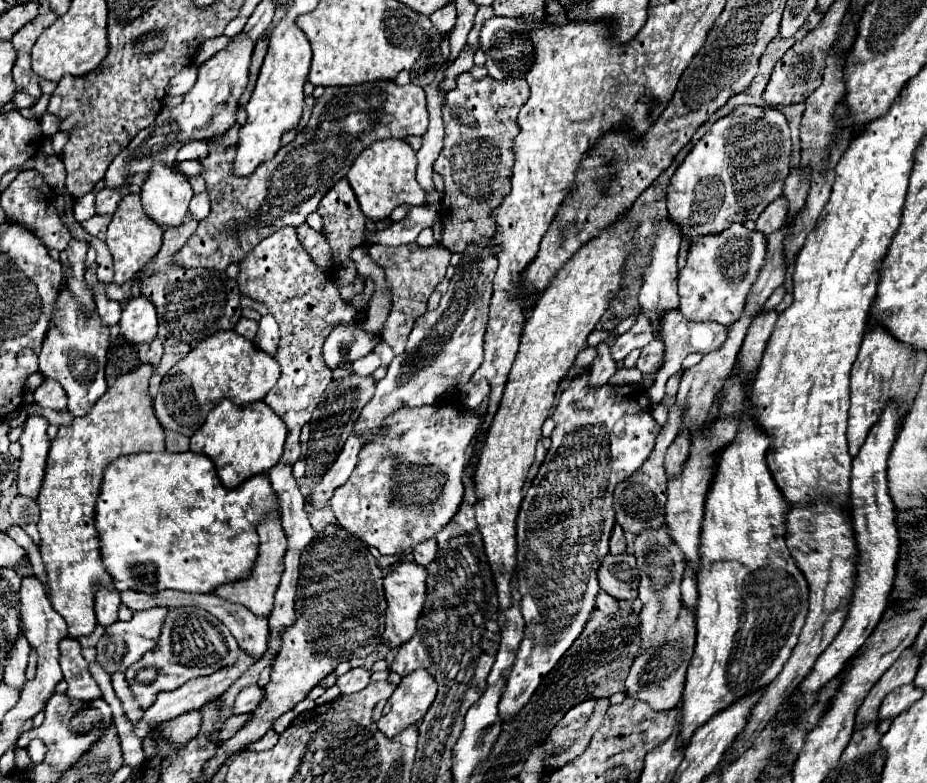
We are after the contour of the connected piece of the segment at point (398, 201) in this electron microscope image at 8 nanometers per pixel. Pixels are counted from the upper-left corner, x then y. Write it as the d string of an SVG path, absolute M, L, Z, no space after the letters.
M384 139L372 143L368 149L356 157L348 175L346 175L362 213L372 219L380 221L386 219L398 205L424 205L426 193L420 189L416 181L416 153L414 149L402 139Z

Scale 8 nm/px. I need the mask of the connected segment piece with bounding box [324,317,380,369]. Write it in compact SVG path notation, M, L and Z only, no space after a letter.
M364 317L352 325L338 325L332 329L324 343L324 359L330 369L336 369L340 361L354 363L356 359L368 355L378 345L380 337L376 333L364 331L358 325L364 323Z

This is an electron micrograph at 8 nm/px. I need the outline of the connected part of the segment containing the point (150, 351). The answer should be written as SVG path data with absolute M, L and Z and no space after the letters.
M154 339L150 345L140 347L140 361L150 363L150 365L156 367L160 363L160 359L162 359L162 351L164 351L164 347L162 347L160 339Z

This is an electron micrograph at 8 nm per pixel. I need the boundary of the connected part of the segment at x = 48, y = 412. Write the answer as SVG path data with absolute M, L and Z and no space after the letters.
M42 409L42 415L48 419L48 423L52 423L52 425L68 425L68 423L72 423L72 413L68 413L66 409L64 411L52 411L52 409Z

